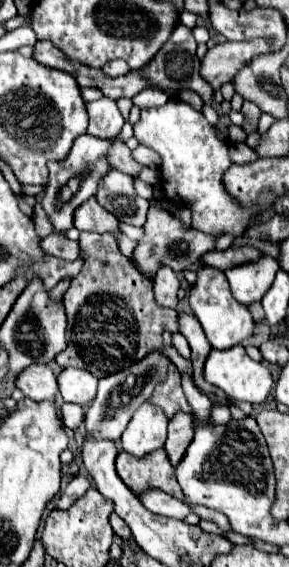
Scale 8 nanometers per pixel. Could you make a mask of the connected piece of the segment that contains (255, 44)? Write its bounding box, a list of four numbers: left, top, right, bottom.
[200,41,270,91]

